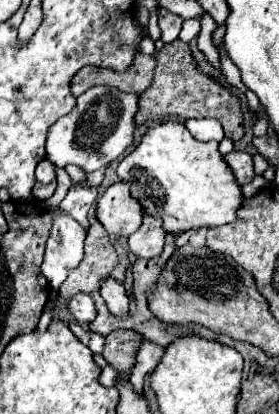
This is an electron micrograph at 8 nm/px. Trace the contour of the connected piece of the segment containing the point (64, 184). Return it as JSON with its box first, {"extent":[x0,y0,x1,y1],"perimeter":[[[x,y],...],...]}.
{"extent":[45,167,72,208],"perimeter":[[[56,167],[55,172],[58,181],[57,189],[53,196],[45,201],[49,206],[52,206],[53,208],[57,208],[59,206],[60,202],[64,199],[72,185],[71,178],[64,168]]]}

